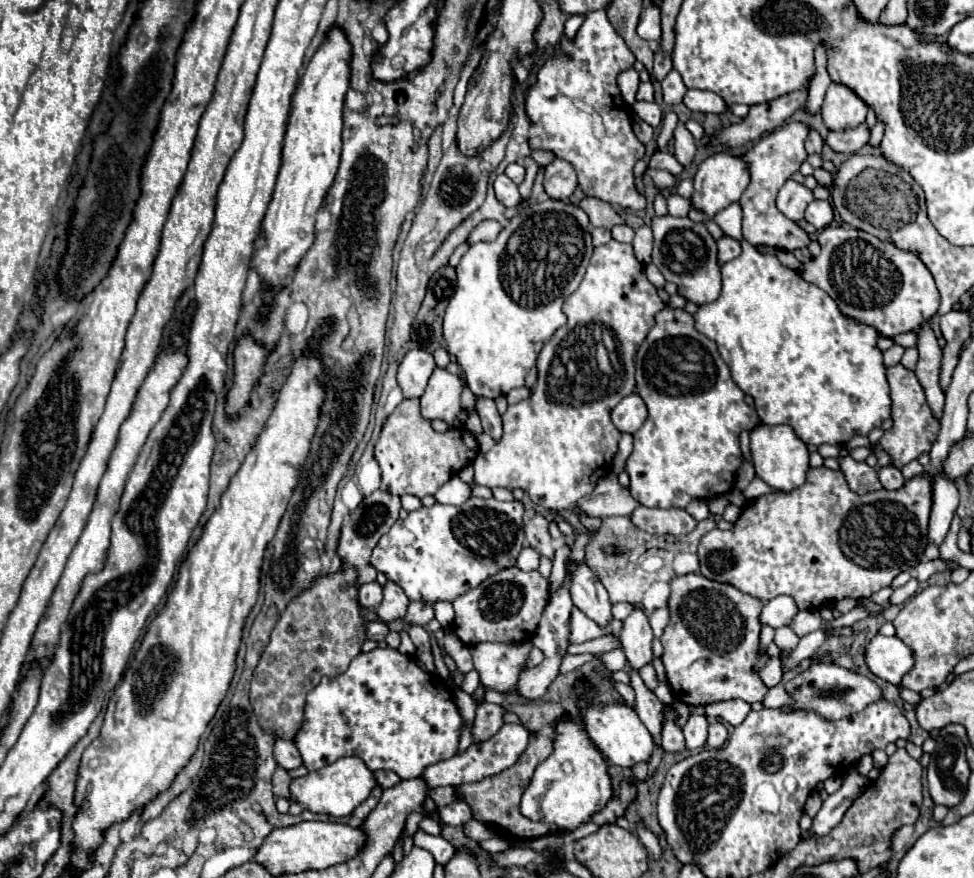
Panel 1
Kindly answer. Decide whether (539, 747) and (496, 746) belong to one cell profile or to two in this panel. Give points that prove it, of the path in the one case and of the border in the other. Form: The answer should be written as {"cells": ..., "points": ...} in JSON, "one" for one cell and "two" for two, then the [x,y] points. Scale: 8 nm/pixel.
{"cells":"two","points":[[456,788],[460,784],[479,782],[487,777],[496,776],[496,774],[507,770],[510,766],[514,766],[518,758],[526,751],[530,734]]}

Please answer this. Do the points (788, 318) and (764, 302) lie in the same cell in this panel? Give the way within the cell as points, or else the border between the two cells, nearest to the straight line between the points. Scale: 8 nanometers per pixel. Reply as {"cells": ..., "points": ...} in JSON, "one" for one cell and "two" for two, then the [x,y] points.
{"cells":"one","points":[[778,310]]}

